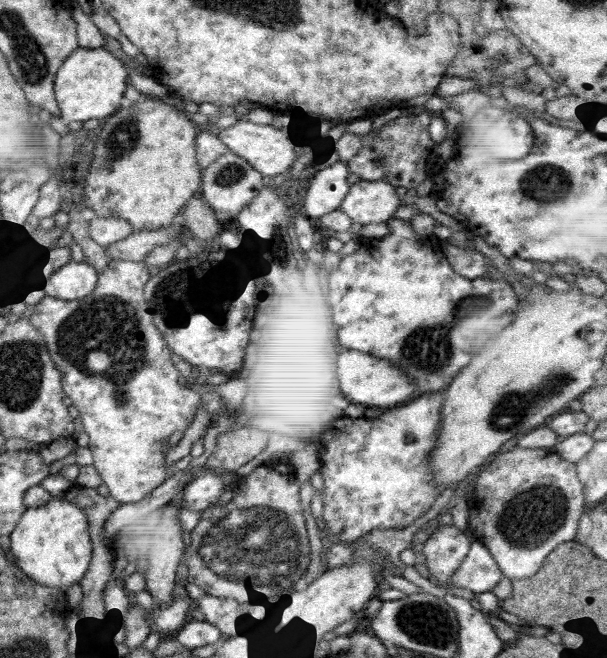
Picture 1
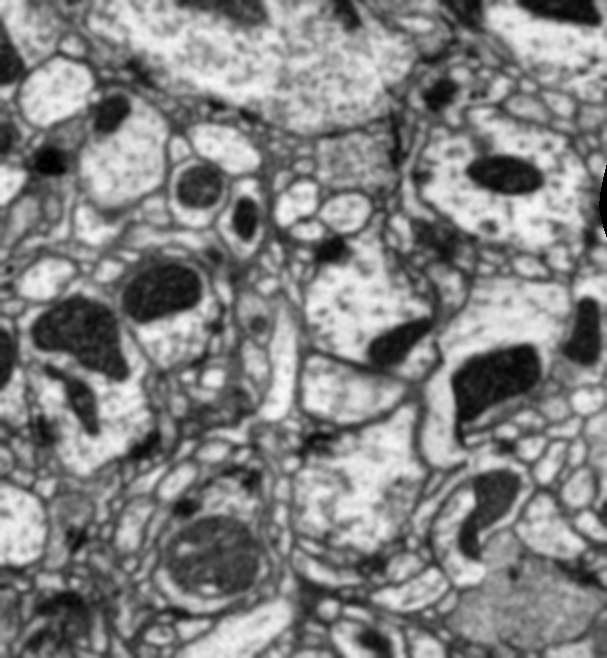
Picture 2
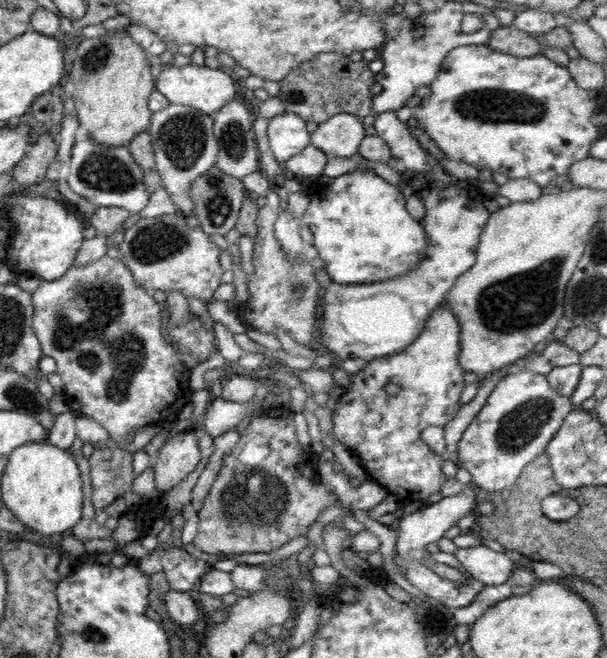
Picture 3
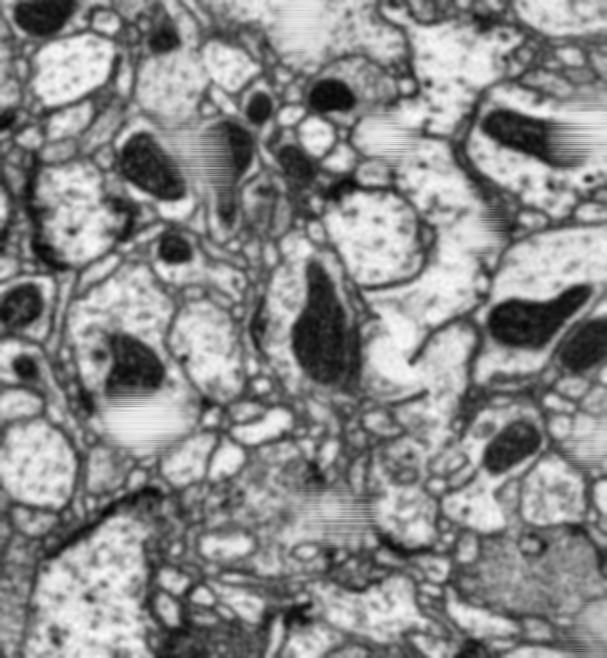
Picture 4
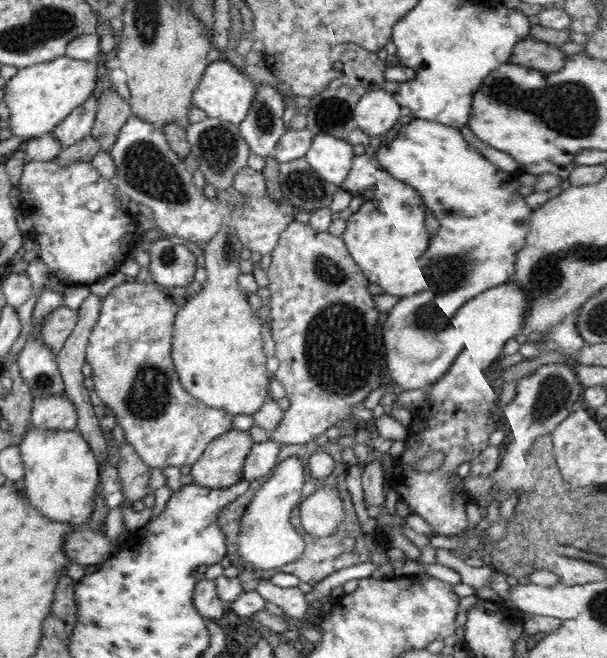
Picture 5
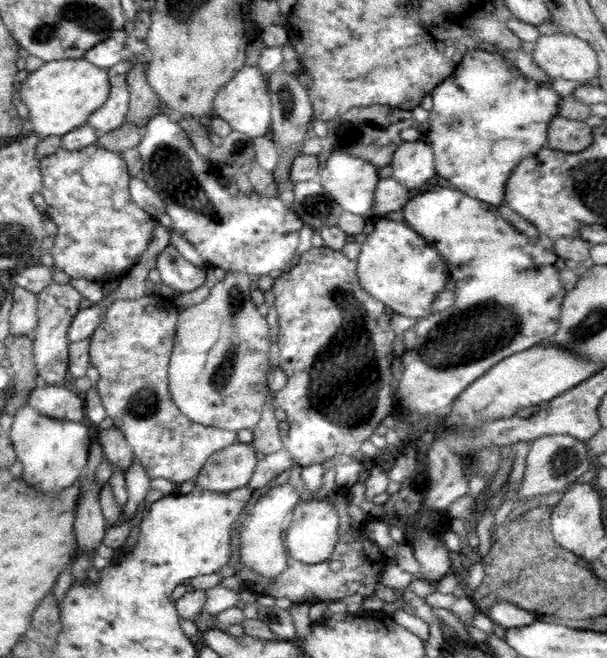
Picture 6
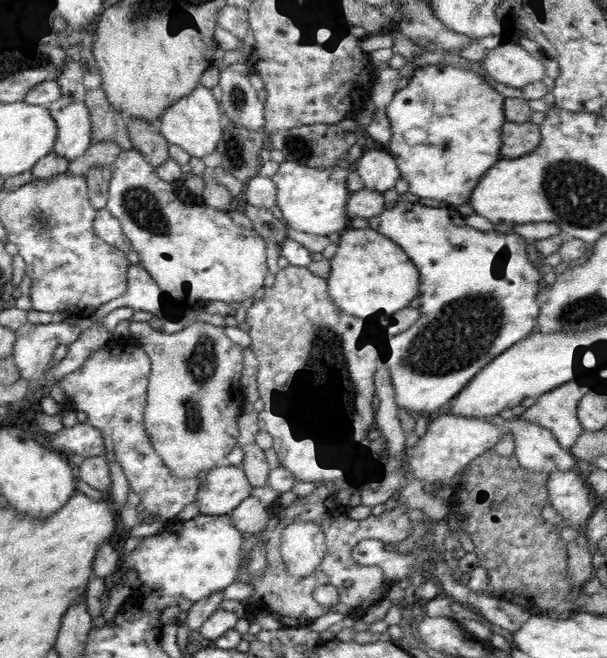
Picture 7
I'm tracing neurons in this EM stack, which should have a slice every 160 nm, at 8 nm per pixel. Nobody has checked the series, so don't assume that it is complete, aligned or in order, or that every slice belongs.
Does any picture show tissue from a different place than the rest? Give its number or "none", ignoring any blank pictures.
none

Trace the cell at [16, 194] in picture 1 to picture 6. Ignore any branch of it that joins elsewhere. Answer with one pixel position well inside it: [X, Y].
[113, 113]

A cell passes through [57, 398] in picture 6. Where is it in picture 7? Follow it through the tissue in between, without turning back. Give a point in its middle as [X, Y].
[84, 441]

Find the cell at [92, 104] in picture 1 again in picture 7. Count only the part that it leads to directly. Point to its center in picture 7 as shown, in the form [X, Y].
[11, 138]

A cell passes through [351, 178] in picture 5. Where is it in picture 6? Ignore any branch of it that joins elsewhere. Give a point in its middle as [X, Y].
[390, 195]

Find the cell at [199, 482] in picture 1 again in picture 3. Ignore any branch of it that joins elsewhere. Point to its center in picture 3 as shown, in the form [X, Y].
[222, 415]

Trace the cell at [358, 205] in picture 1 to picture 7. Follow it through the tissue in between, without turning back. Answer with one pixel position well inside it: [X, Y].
[377, 170]

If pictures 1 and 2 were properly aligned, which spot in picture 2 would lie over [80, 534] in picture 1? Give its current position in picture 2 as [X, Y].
[35, 535]

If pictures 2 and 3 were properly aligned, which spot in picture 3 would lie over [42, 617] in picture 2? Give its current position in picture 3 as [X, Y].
[91, 586]

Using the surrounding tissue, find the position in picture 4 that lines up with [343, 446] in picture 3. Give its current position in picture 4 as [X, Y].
[343, 482]

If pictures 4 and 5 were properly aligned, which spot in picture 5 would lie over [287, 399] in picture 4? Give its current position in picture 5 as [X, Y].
[308, 399]

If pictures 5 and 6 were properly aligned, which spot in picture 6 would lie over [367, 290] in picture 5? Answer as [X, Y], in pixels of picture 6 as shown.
[375, 319]

